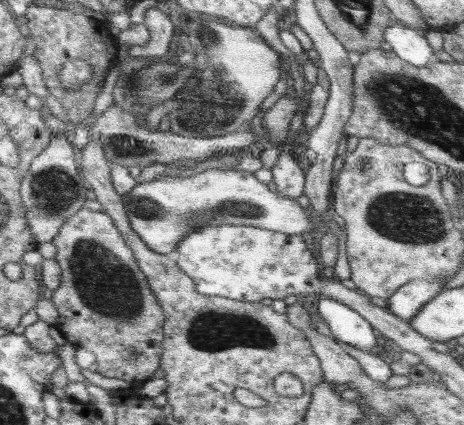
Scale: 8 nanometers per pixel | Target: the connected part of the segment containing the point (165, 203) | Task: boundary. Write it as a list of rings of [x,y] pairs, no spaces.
[[[210,168],[194,176],[164,176],[160,180],[138,183],[121,198],[131,228],[152,251],[161,255],[169,255],[186,234],[204,226],[252,226],[288,236],[314,233],[317,228],[310,220],[311,211],[302,208],[296,198],[272,192],[254,174],[234,169]]]

